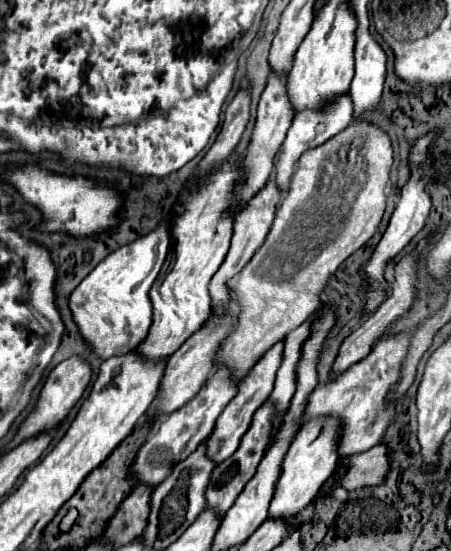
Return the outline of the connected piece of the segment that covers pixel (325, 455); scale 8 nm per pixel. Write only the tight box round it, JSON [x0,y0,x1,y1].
[268,417,338,517]

